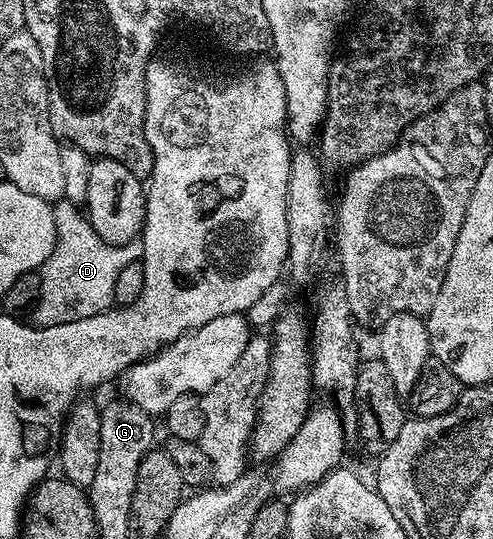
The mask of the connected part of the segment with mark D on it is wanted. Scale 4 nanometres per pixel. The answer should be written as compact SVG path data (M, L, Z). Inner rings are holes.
M59 200L52 205L54 211L54 223L56 224L56 246L54 251L50 255L50 259L46 259L46 263L41 265L38 272L41 277L40 283L40 297L37 298L34 306L35 324L43 327L45 325L61 325L62 323L74 323L78 319L90 319L90 315L98 315L99 313L105 313L107 309L113 308L114 305L114 283L118 280L118 271L122 271L122 267L126 267L126 263L131 261L139 261L143 258L144 247L139 240L131 241L125 245L111 245L106 243L106 239L102 239L98 235L98 231L94 231L94 227L88 222L87 216L78 208L74 203L70 203L66 200Z

